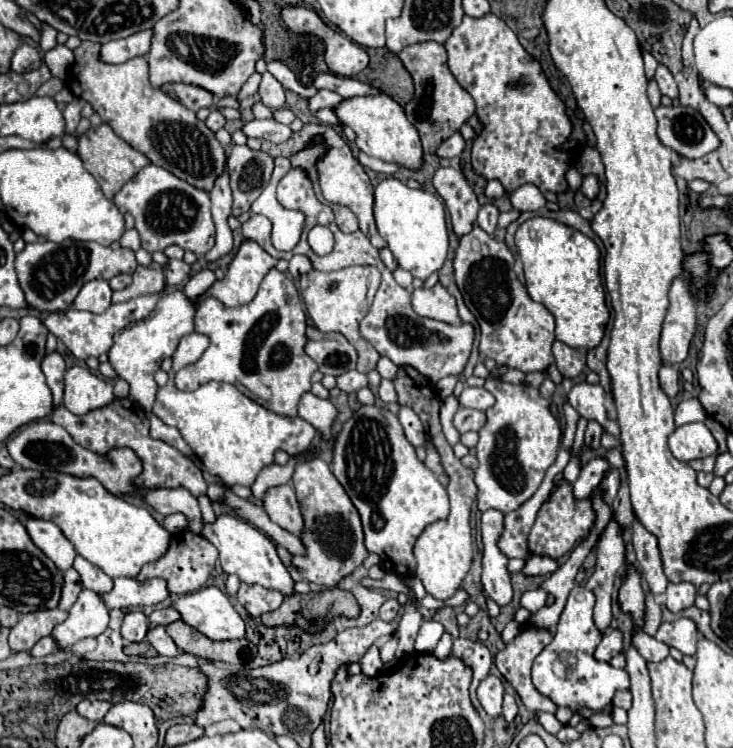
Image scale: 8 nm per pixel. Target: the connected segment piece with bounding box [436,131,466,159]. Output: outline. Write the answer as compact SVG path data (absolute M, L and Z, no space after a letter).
M456 131L452 137L448 137L436 151L438 157L448 157L448 159L454 159L454 157L460 157L462 149L464 149L464 139L460 135L460 131Z

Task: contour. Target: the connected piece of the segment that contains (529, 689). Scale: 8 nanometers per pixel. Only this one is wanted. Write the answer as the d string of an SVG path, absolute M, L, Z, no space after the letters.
M524 623L522 625L522 631L520 635L516 635L502 651L498 651L498 655L494 657L494 663L498 667L498 671L502 673L502 677L516 689L516 693L520 695L522 703L526 709L534 711L534 713L540 713L540 711L548 711L548 713L556 713L558 705L552 703L548 697L540 695L536 691L536 687L532 687L532 681L530 681L530 667L532 667L532 661L534 657L552 641L552 633L548 629L538 629L534 627L532 623Z

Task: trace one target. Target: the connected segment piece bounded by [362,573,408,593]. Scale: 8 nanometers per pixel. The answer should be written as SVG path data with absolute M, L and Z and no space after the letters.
M388 573L384 579L374 581L374 579L364 579L362 585L372 587L372 589L388 589L388 591L396 591L396 593L408 593L408 587L404 587L404 583L400 583L400 579L392 573Z

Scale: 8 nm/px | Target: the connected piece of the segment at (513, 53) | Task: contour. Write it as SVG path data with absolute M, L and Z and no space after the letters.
M492 13L478 19L464 15L462 23L452 31L444 47L448 51L448 67L458 79L458 83L474 97L476 115L484 127L482 133L474 139L472 147L474 171L488 181L498 179L508 193L514 193L524 183L532 183L540 191L562 193L568 187L564 173L568 167L574 167L576 153L558 151L558 145L568 141L572 133L572 123L564 111L564 103L548 85L540 63L524 51L514 31Z

